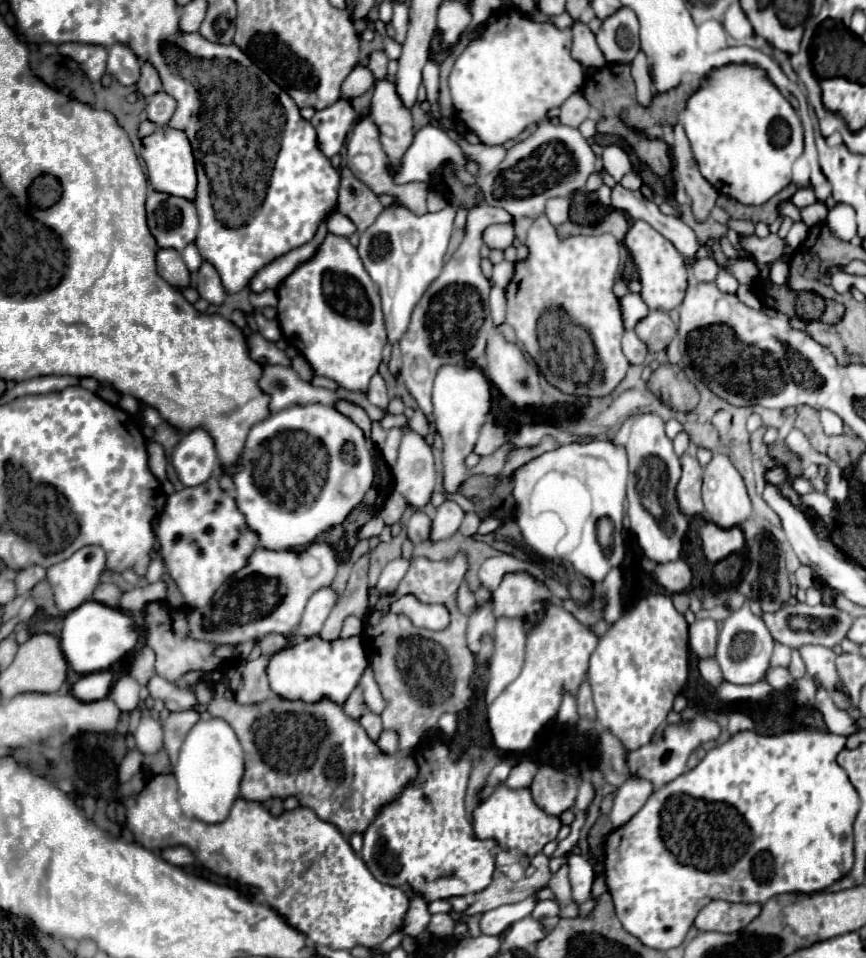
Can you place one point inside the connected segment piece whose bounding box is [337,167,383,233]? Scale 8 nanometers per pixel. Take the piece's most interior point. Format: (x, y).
(356, 201)

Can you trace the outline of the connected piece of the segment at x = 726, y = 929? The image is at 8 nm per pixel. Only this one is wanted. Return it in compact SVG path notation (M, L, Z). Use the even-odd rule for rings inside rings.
M711 901L705 905L697 919L695 927L699 931L719 931L719 933L735 933L749 925L761 911L761 905L743 905L743 903L725 903Z

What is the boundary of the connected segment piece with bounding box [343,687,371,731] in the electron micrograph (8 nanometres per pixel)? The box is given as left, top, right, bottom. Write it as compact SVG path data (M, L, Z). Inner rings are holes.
M357 687L357 689L351 693L351 697L349 697L349 699L345 701L345 705L343 705L343 711L345 711L351 719L359 721L365 731L369 731L369 711L371 711L371 709L369 709L369 705L365 703L363 689L361 689L361 687Z

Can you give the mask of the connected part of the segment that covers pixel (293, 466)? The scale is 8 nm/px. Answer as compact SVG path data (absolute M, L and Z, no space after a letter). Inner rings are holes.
M295 403L253 425L239 457L241 471L233 475L233 483L237 509L245 515L249 529L259 537L259 545L271 551L305 547L323 531L343 523L373 483L375 471L371 451L373 445L365 441L363 431L349 417L321 403Z

